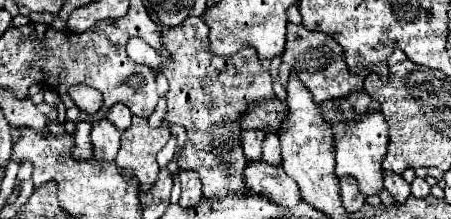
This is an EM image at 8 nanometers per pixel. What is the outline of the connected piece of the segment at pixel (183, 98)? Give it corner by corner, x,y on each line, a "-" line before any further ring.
188,18
180,26
168,28
162,34
164,48
172,52
170,60
160,58
144,40
138,44
138,38
132,38
132,44
128,44
128,56
136,64
160,70
160,74
164,74
170,82
170,92
166,94
166,122
184,126
188,134
178,168
196,172
202,180
202,194
208,198
238,194
250,196
250,190
242,180
248,160
242,152
242,128
238,128
238,120
242,120
242,112
250,110
250,104
258,104
258,100
272,100
276,94
272,90
270,72
260,64
256,48
244,46
234,56
216,56
208,48
208,32
210,30
202,18

